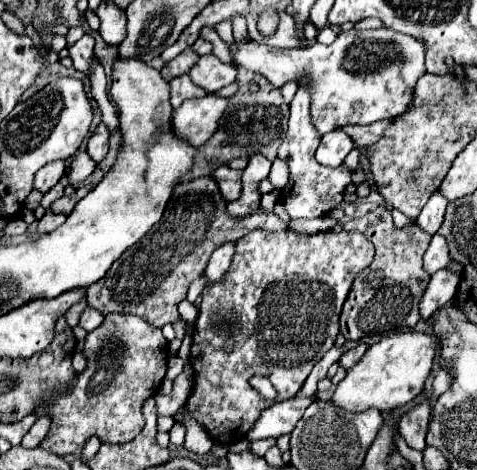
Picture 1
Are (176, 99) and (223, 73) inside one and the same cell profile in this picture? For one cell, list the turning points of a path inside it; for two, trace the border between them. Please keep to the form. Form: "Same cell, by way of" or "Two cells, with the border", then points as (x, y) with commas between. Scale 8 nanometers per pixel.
Two cells, with the border (188, 74), (191, 77), (193, 84), (199, 85), (201, 88), (203, 88), (203, 90), (205, 90), (205, 92), (208, 93)

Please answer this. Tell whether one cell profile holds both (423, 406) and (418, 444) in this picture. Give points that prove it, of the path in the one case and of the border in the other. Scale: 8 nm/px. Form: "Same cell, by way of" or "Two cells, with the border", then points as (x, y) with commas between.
Same cell, by way of (420, 436)

